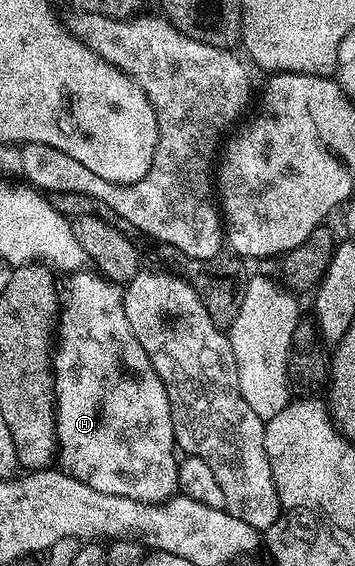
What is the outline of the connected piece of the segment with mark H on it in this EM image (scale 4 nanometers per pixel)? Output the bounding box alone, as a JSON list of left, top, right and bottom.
[50,269,178,503]

